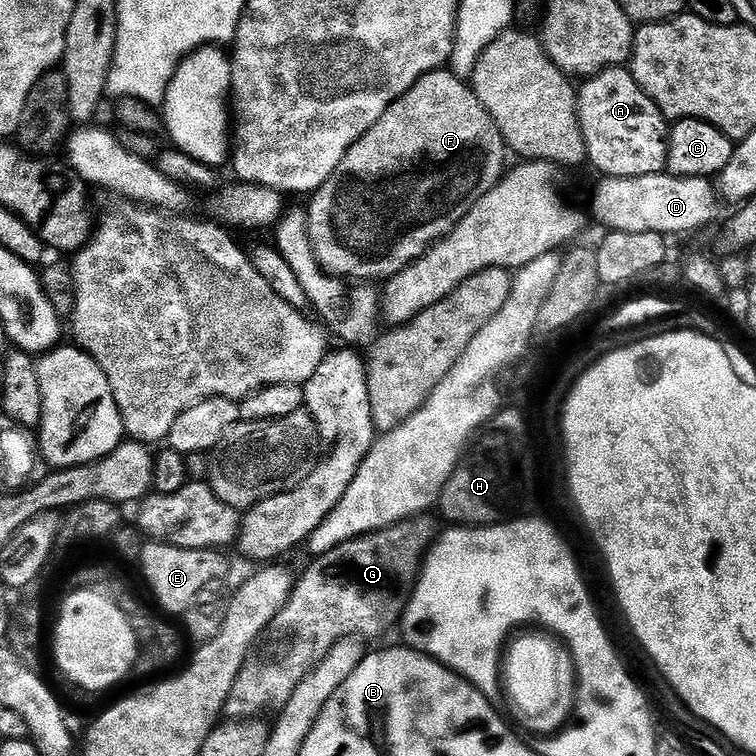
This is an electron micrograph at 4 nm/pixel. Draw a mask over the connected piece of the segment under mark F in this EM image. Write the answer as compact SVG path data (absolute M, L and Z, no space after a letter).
M451 71L428 72L422 78L418 78L418 82L414 82L414 86L410 86L410 90L406 90L406 94L399 96L386 110L386 114L382 114L382 118L378 118L378 122L374 122L374 126L370 126L370 130L366 130L366 134L362 134L362 138L358 138L358 142L354 142L354 146L350 146L350 150L346 150L346 158L342 158L342 162L338 162L338 170L334 170L334 174L330 174L330 178L321 188L317 188L315 192L311 193L312 205L307 205L306 208L308 237L317 262L329 276L347 278L352 282L376 282L374 280L380 279L383 281L385 278L398 274L403 268L419 259L432 245L439 243L441 239L451 234L474 206L474 202L478 202L478 198L482 198L482 194L486 194L499 182L500 177L506 171L504 152L506 153L506 145L494 118L490 118L486 106L482 106L482 102L478 102L471 87L465 81L453 76Z

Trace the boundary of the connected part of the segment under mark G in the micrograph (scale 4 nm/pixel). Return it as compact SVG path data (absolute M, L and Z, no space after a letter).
M424 518L405 520L403 524L360 536L357 540L340 544L334 550L315 557L311 561L313 564L301 574L300 580L298 576L295 581L286 606L256 639L256 645L250 650L230 690L224 716L232 722L252 722L264 718L260 716L271 717L280 713L286 702L290 702L294 690L298 690L298 682L302 682L302 678L309 676L328 657L334 645L340 641L351 641L351 636L376 640L379 636L386 635L391 628L395 629L404 614L410 589L416 583L420 566L433 539L432 528L426 521Z

